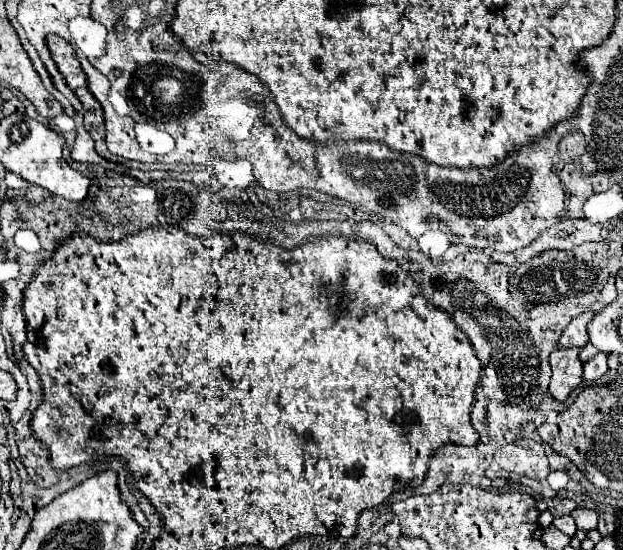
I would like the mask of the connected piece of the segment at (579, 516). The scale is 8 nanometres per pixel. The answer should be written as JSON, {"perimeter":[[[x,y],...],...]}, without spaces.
{"perimeter":[[[578,507],[578,509],[574,509],[570,515],[572,515],[572,519],[576,521],[576,527],[578,527],[580,531],[596,529],[596,521],[598,521],[596,511],[586,509],[586,507]]]}

